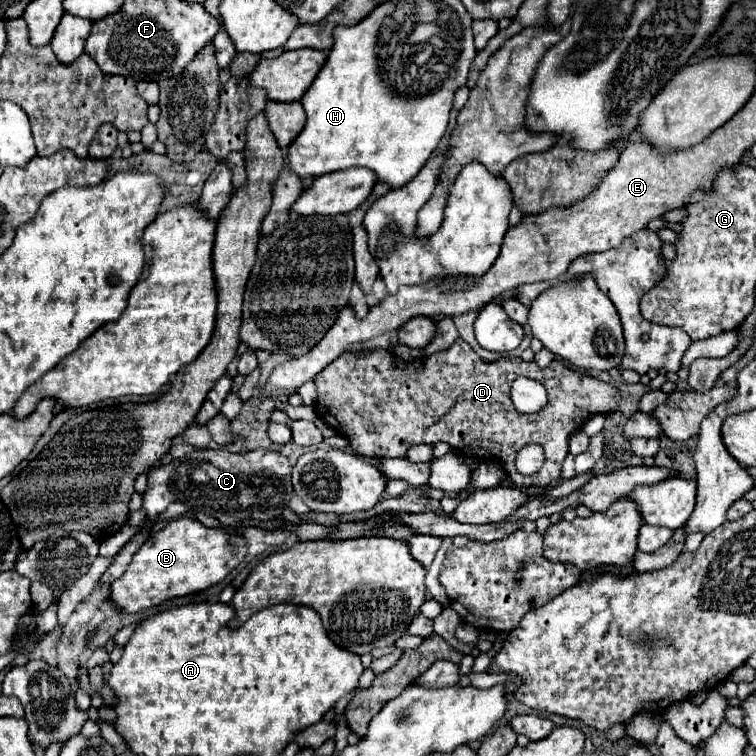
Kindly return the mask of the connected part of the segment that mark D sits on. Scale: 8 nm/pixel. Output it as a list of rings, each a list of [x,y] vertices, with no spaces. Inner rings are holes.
[[[461,338],[455,340],[455,344],[447,352],[439,352],[429,358],[417,358],[413,362],[399,362],[397,356],[393,356],[387,350],[371,350],[361,356],[345,352],[329,366],[325,366],[321,374],[315,376],[315,384],[317,384],[317,402],[315,402],[317,416],[323,422],[327,422],[337,434],[349,438],[351,448],[359,456],[403,457],[415,444],[447,442],[455,452],[459,452],[461,456],[469,456],[475,462],[481,460],[503,462],[509,478],[517,486],[549,486],[551,482],[557,482],[561,474],[561,464],[569,452],[571,434],[577,432],[589,416],[613,412],[613,408],[619,406],[619,398],[621,398],[615,386],[591,378],[581,370],[565,366],[559,360],[553,360],[543,370],[537,368],[535,362],[523,362],[521,358],[483,362],[473,352],[473,348]],[[519,376],[539,380],[545,386],[549,402],[543,410],[539,410],[539,414],[521,414],[515,410],[509,394],[511,394],[513,380]],[[525,444],[539,444],[545,450],[545,464],[539,470],[539,476],[535,478],[523,476],[515,468],[515,456]]]

